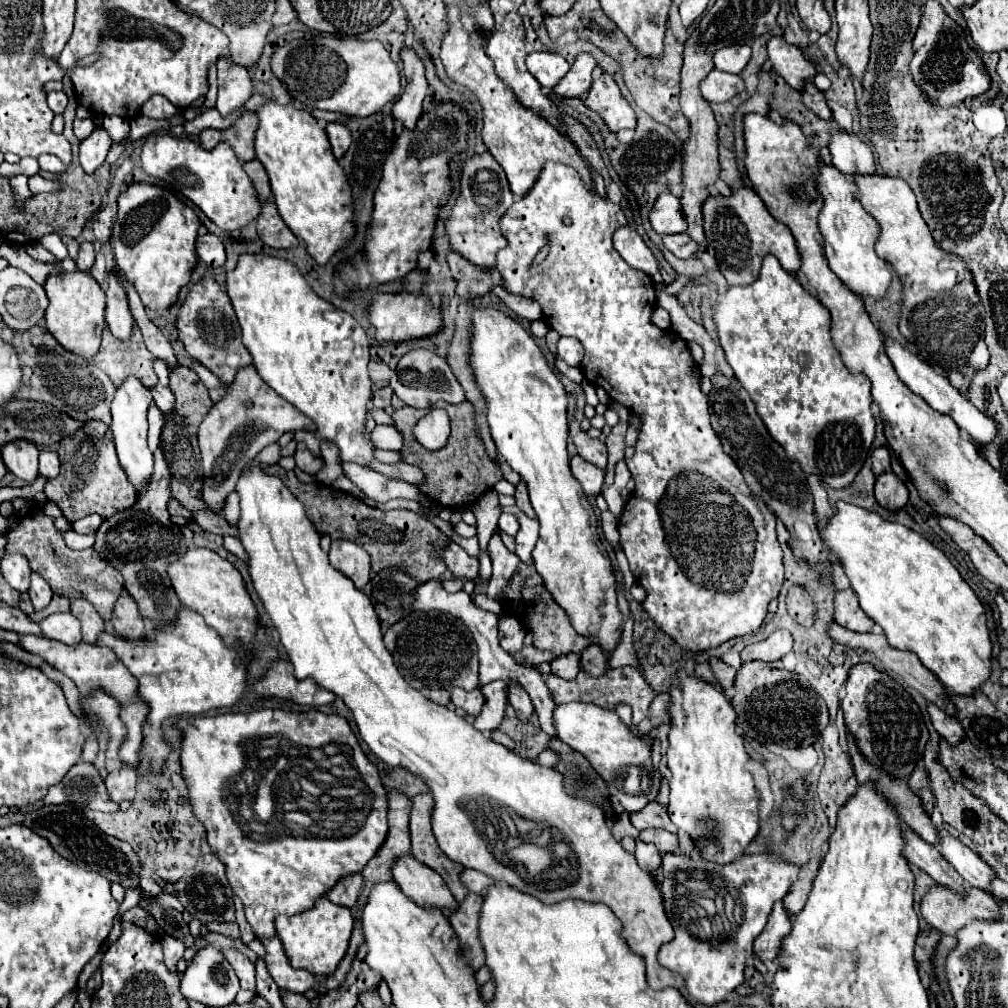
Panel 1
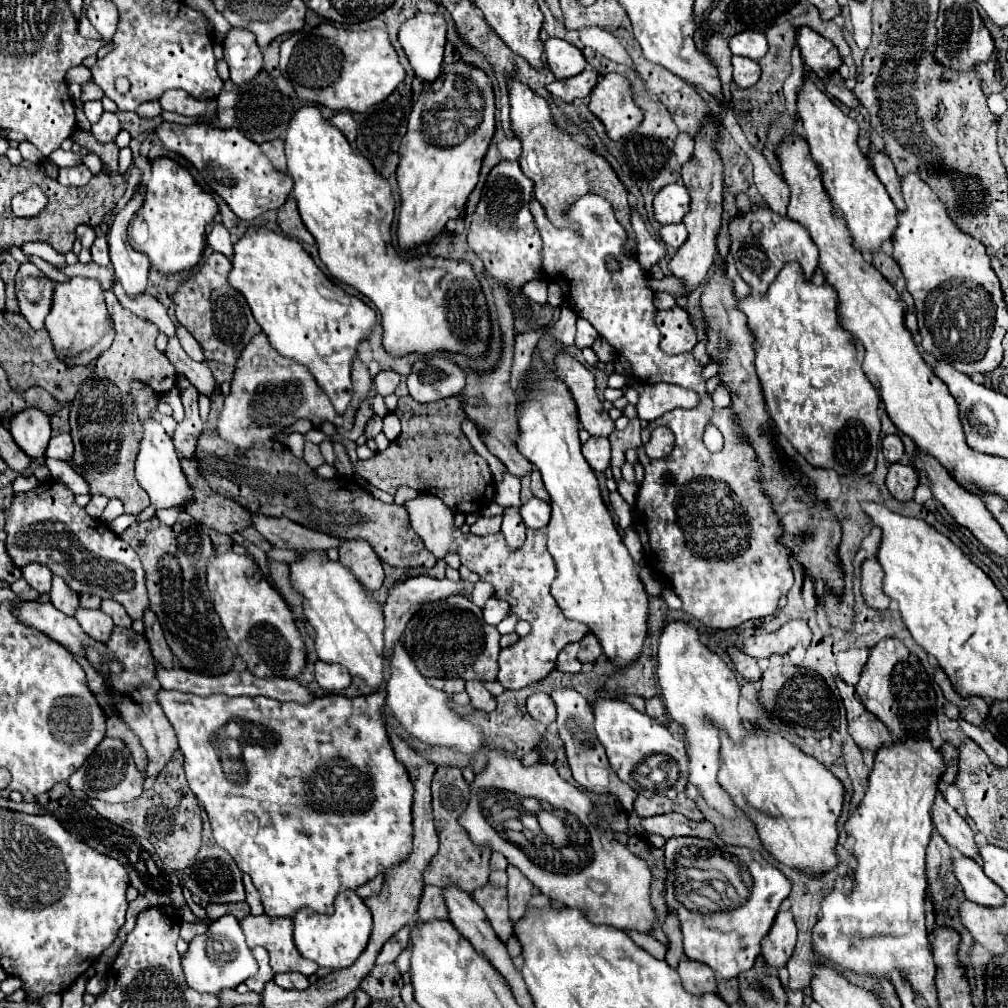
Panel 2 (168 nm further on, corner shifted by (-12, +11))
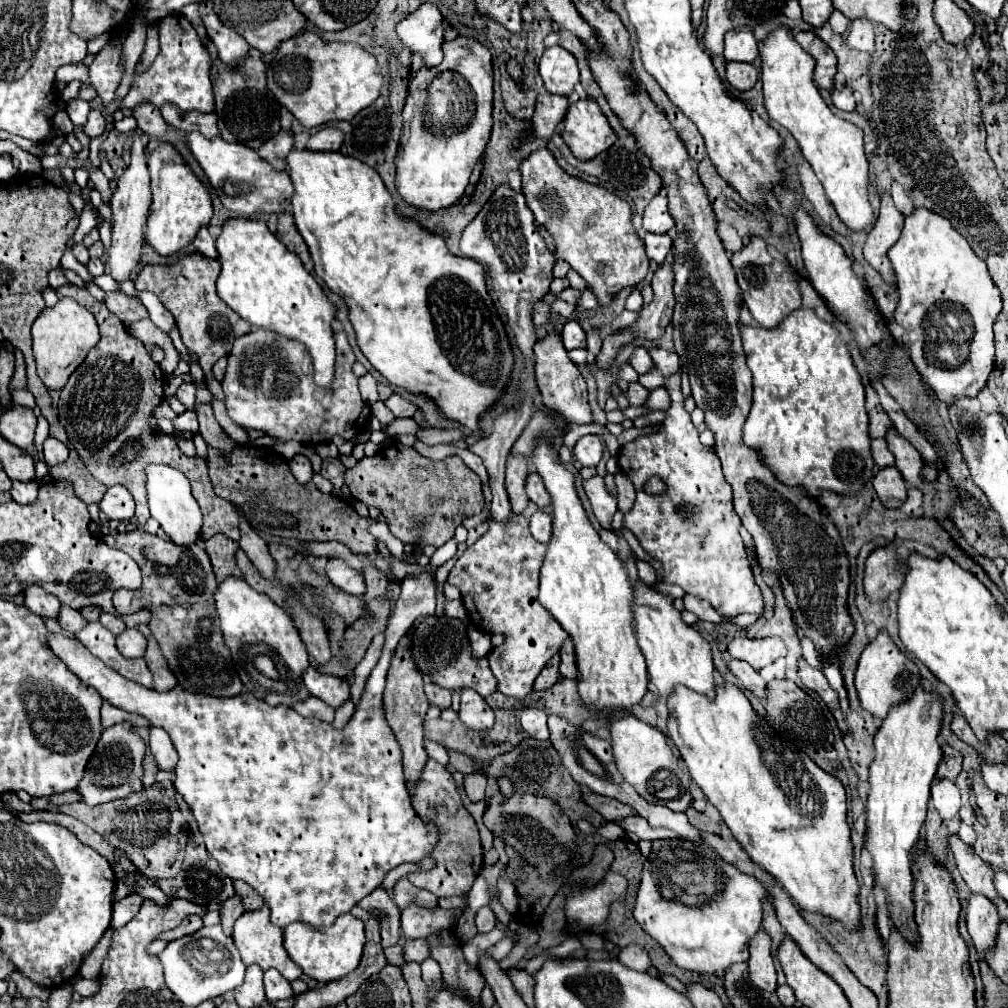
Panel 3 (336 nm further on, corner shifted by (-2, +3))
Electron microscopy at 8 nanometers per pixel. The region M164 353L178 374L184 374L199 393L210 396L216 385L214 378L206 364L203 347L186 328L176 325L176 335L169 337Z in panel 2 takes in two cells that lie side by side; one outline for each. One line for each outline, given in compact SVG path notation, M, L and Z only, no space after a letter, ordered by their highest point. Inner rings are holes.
M177 324L176 335L181 342L183 350L187 352L187 355L192 360L196 360L197 362L205 361L203 347L201 347L201 344L195 340L194 336L186 328Z
M177 335L169 337L164 353L178 374L184 374L191 382L191 385L195 385L198 388L199 393L207 397L210 396L216 384L206 361L197 362L192 360L187 355L187 352L183 350Z

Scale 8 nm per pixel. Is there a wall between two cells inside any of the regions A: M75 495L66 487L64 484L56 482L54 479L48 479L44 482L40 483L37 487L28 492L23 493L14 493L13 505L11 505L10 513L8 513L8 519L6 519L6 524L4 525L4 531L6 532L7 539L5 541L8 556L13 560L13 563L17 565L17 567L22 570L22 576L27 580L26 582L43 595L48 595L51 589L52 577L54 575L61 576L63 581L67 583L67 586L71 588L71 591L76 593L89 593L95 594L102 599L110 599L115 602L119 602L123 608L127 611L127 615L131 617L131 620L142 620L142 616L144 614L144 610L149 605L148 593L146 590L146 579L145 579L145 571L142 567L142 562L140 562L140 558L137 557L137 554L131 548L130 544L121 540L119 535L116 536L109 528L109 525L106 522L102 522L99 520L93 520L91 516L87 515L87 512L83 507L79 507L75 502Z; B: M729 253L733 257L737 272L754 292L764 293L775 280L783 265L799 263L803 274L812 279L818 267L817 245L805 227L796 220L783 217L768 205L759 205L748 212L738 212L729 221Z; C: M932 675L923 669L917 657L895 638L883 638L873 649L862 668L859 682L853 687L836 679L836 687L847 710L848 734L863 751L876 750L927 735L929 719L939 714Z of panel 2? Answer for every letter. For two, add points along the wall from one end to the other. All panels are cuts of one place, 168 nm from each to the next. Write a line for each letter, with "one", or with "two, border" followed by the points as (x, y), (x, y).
A: two, border (20, 569), (25, 563), (36, 560), (54, 574)
B: one
C: two, border (854, 687), (854, 692), (860, 699), (860, 702), (887, 728), (894, 743)

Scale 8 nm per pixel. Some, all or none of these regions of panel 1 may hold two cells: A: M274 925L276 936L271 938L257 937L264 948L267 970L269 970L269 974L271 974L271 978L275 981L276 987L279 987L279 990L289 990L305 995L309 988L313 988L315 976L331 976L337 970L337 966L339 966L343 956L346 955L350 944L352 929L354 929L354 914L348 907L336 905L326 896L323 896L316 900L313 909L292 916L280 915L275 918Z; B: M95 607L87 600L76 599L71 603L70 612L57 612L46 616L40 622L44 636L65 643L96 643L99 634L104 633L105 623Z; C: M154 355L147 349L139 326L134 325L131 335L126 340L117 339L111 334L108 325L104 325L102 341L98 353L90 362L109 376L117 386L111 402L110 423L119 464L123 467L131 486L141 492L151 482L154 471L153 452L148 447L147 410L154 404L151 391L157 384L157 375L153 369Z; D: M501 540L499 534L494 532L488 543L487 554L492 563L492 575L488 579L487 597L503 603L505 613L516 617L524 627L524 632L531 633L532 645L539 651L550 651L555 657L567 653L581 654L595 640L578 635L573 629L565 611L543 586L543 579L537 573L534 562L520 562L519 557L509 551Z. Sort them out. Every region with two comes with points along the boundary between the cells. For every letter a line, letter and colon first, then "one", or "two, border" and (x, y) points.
A: two, border (276, 936), (282, 944), (288, 962), (295, 968), (308, 970), (314, 976)
B: two, border (70, 611), (80, 623), (82, 641)
C: two, border (117, 386), (132, 376), (149, 389)
D: two, border (519, 561), (510, 576), (510, 580), (497, 598)

